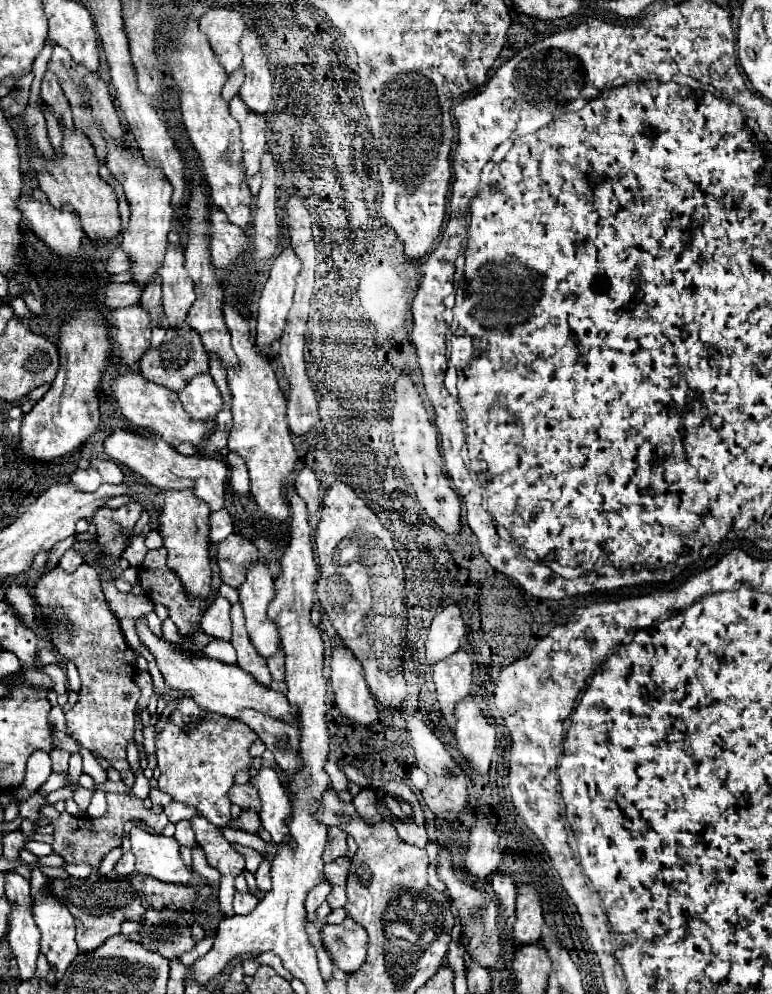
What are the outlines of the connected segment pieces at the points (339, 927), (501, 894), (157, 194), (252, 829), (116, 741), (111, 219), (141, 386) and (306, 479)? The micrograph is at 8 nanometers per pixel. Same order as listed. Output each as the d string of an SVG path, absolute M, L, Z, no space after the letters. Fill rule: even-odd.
M349 916L341 924L325 924L321 928L323 946L329 952L333 964L345 972L353 974L367 956L367 932Z
M499 872L497 876L493 876L492 889L500 901L501 918L508 918L515 913L515 896L517 896L517 890L515 890L515 884L513 884L513 878L505 872Z
M105 136L107 140L107 168L123 188L131 216L127 230L121 234L121 248L129 256L131 262L131 274L133 274L133 284L139 284L145 288L151 278L159 272L161 260L165 258L165 246L167 246L167 234L171 230L171 220L173 220L173 210L171 210L171 194L173 186L165 180L161 170L151 168L145 164L141 152L131 152L131 150L119 150L113 142L113 138Z
M245 808L245 810L241 810L239 820L231 820L227 826L229 826L229 828L239 828L239 830L243 830L243 832L249 832L249 834L259 836L261 820L259 820L259 814L257 814L255 810Z
M85 562L73 574L61 568L45 572L35 586L35 600L45 616L45 626L59 658L71 660L81 676L79 700L65 714L69 732L83 748L119 770L127 786L133 786L135 776L127 762L127 744L135 736L135 708L141 696L135 682L139 652L127 644L117 616L109 610L97 568Z
M75 130L65 132L65 156L59 156L55 162L43 162L43 158L37 154L37 148L29 144L29 156L31 156L31 168L39 174L41 190L49 196L53 206L71 206L83 224L83 230L87 238L91 240L115 240L121 232L121 218L119 218L119 204L113 188L109 188L101 176L99 176L99 162L95 156L95 148L91 146L89 138Z
M125 372L125 374L115 376L111 380L111 390L113 390L113 396L115 396L115 400L117 400L123 416L129 422L133 422L135 426L147 428L147 430L163 436L169 444L173 444L175 440L177 442L191 442L199 450L203 436L215 424L213 418L211 420L189 420L189 416L187 416L187 412L183 412L183 406L181 406L181 402L179 402L179 398L177 398L175 392L171 392L165 386L151 384L139 372Z
M303 468L295 478L295 492L307 500L307 506L321 506L319 496L319 482L315 480L315 474L311 468Z

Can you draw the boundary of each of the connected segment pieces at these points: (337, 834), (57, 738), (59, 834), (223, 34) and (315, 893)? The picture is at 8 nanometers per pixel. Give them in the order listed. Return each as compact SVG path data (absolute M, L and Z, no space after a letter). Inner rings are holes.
M331 826L327 846L325 846L325 852L323 852L323 862L333 862L335 858L345 856L345 852L347 852L345 840L347 840L347 834L339 826Z
M53 730L53 748L61 748L67 752L79 752L79 746L71 736L65 736L63 732L55 732L55 730Z
M107 792L107 812L103 818L77 818L77 816L71 816L69 812L61 812L59 818L53 822L53 850L55 854L63 856L67 862L73 862L73 864L91 864L93 868L99 868L101 860L117 846L121 846L121 834L123 834L123 826L127 820L133 820L133 818L139 818L139 820L147 820L147 826L155 828L155 832L163 832L163 828L167 826L167 816L161 812L161 814L155 814L151 810L147 810L143 806L143 800L139 800L137 796L133 794L111 794Z
M213 8L201 18L199 28L209 38L211 50L215 52L227 74L241 68L243 54L239 50L239 40L243 36L245 22L237 12L229 8Z
M323 882L323 884L315 886L315 888L309 892L309 896L307 896L307 902L305 902L305 906L307 906L307 916L315 923L316 927L321 927L321 925L318 922L315 910L325 902L329 890L331 890L331 884L329 884L329 882Z

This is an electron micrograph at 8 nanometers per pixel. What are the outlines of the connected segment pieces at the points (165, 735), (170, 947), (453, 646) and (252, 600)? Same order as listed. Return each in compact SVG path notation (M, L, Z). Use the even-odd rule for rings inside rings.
M179 696L177 708L167 718L165 728L155 732L157 762L161 768L159 788L171 794L175 802L193 806L209 822L225 826L231 820L231 802L227 794L233 786L233 776L251 766L247 750L255 740L257 734L241 720L205 712L193 704L191 696Z
M147 908L143 922L139 922L143 936L143 946L149 952L161 952L167 960L173 956L183 956L197 946L191 934L191 924L199 918L197 912L189 910L169 910L169 908Z
M455 604L443 608L441 614L437 614L427 628L425 658L429 660L429 664L435 664L457 652L465 632L467 630L461 618L461 610Z
M259 560L247 570L247 580L239 588L239 604L245 612L249 638L263 658L279 652L277 630L267 618L269 600L273 600L273 580L267 564Z

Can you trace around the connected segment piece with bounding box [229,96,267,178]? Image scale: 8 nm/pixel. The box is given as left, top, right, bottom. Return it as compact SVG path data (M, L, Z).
M235 96L229 104L231 116L241 126L241 142L243 142L243 168L245 176L251 178L259 172L259 162L265 152L267 136L265 136L265 118L245 108L243 100Z

